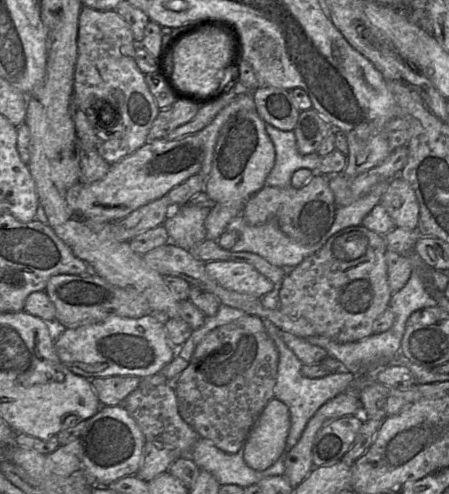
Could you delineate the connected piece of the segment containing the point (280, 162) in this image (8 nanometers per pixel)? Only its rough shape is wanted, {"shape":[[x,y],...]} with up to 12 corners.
{"shape":[[265,129],[275,149],[266,186],[292,187],[300,168],[317,173],[320,156],[301,154],[293,131]]}

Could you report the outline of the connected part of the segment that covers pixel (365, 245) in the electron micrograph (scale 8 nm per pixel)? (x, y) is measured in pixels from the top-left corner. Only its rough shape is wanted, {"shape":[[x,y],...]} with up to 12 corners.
{"shape":[[338,231],[288,270],[278,308],[339,343],[389,307],[384,236]]}

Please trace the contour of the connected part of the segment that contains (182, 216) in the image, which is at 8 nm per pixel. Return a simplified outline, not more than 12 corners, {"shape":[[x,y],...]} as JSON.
{"shape":[[182,205],[163,222],[169,242],[188,251],[205,239],[209,208]]}

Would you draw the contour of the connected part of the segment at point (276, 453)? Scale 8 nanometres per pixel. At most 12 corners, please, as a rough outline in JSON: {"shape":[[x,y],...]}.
{"shape":[[268,401],[243,446],[263,471],[282,455],[289,408]]}

